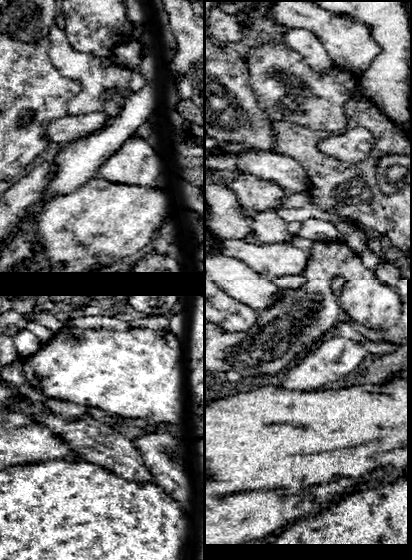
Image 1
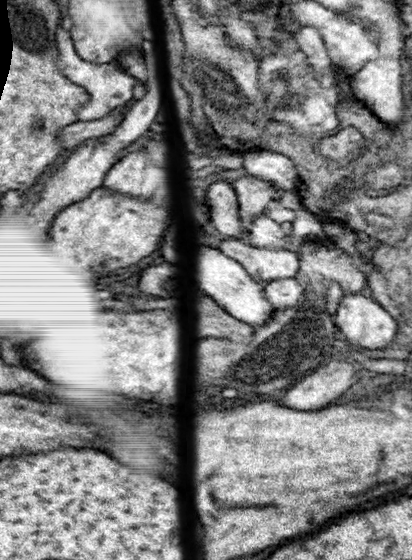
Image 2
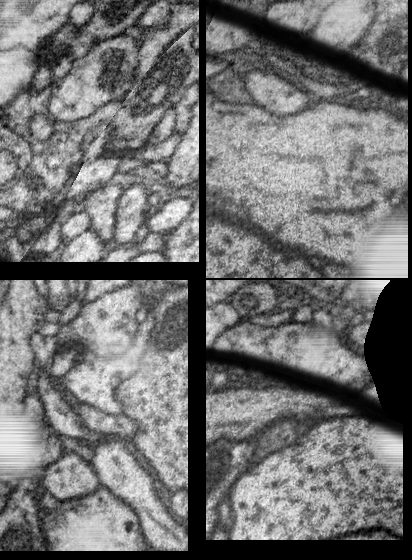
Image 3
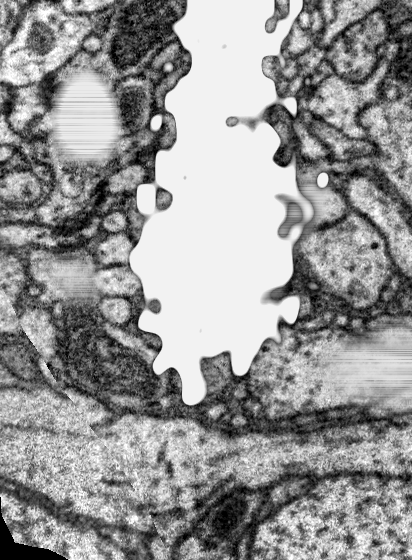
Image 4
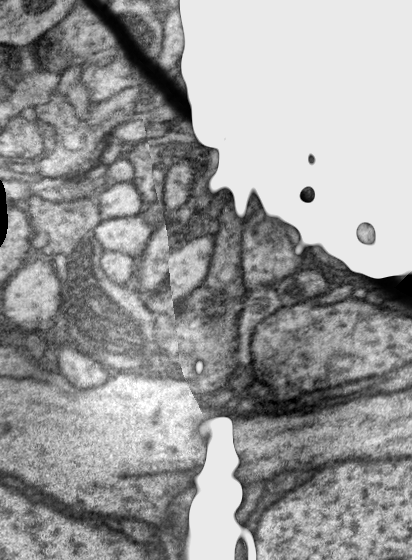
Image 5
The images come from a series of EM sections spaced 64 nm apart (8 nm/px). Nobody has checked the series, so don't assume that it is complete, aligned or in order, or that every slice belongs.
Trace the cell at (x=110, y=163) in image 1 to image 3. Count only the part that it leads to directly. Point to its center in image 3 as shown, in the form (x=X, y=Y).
(x=71, y=477)

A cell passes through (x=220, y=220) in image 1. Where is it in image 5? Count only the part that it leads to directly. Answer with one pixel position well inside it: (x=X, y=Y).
(x=177, y=180)

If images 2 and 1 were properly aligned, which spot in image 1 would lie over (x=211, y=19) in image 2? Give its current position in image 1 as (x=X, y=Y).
(x=196, y=10)

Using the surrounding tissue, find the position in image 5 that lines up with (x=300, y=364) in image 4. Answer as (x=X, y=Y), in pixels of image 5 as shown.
(x=314, y=341)

